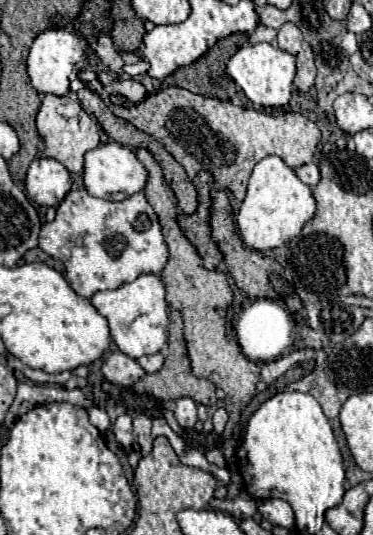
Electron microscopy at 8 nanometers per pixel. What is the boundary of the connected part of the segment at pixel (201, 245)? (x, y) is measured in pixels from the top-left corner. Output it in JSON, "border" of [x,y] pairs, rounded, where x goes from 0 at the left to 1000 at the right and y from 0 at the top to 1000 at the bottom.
{"border":[[[539,320],[523,327],[517,342],[523,342],[528,361],[534,361],[528,398],[480,406],[480,424],[491,428],[496,443],[523,458],[523,465],[534,469],[544,495],[555,503],[576,503],[598,484],[587,462],[566,447],[566,424],[560,424],[560,387],[566,387],[566,364],[560,364],[566,346],[560,342],[566,338],[571,338],[571,331],[555,320]]]}

